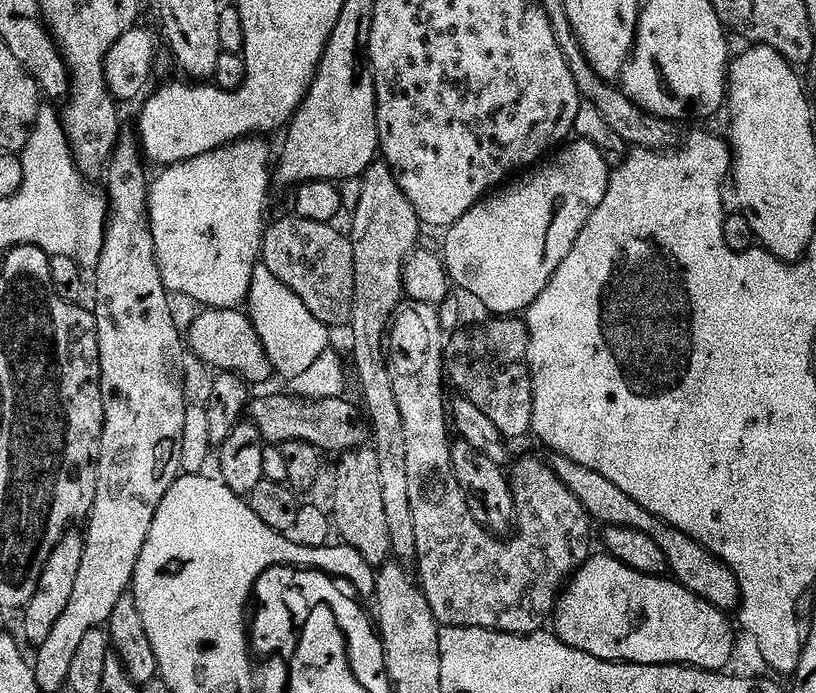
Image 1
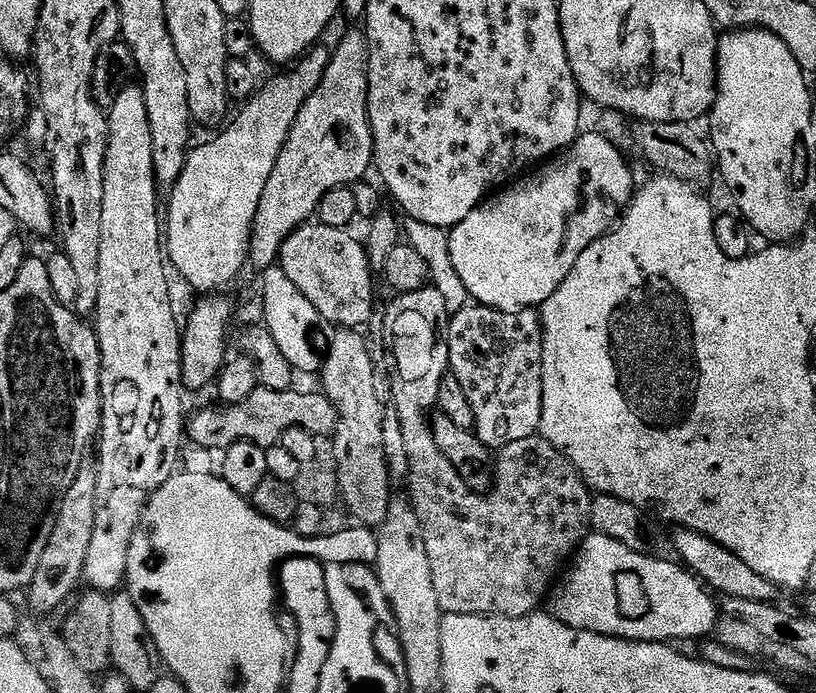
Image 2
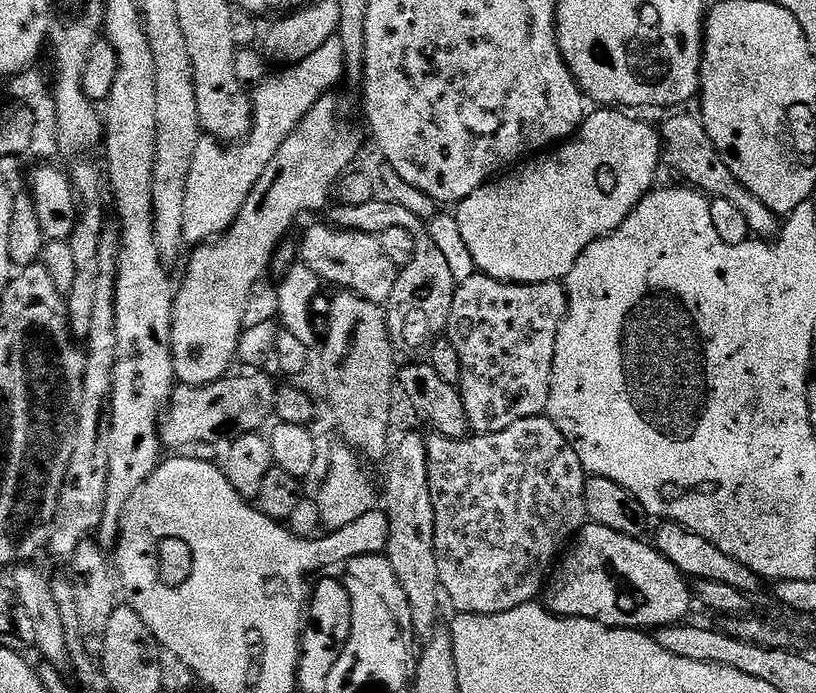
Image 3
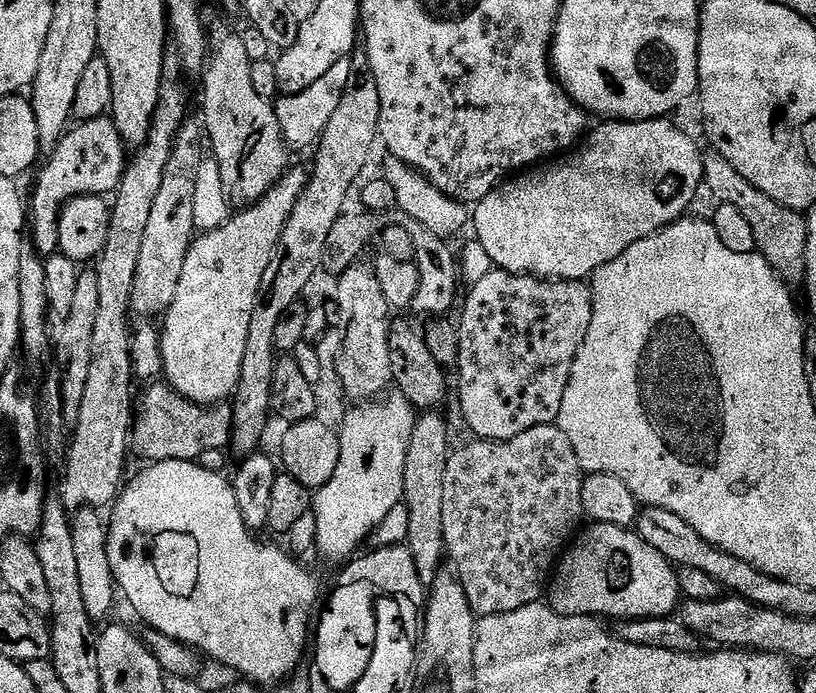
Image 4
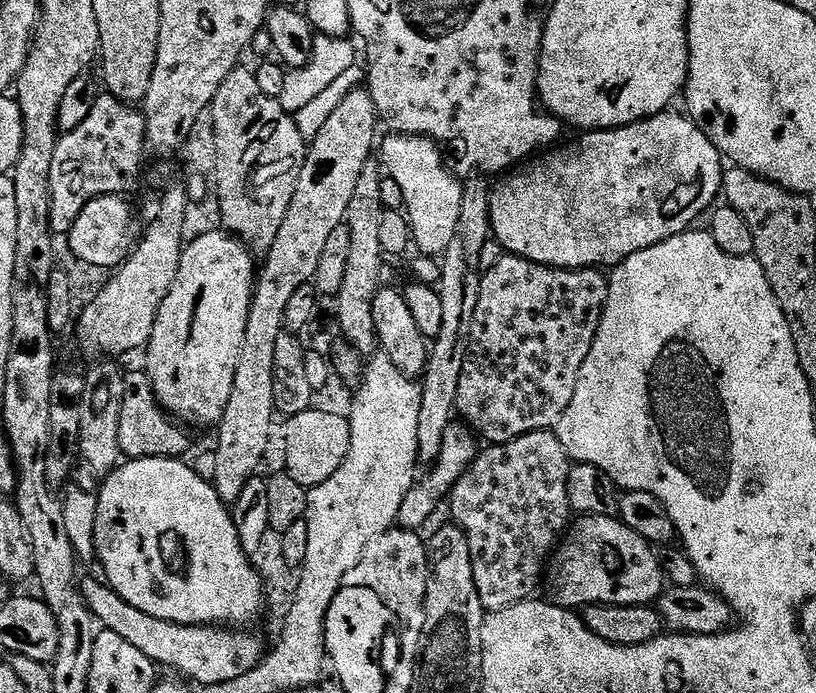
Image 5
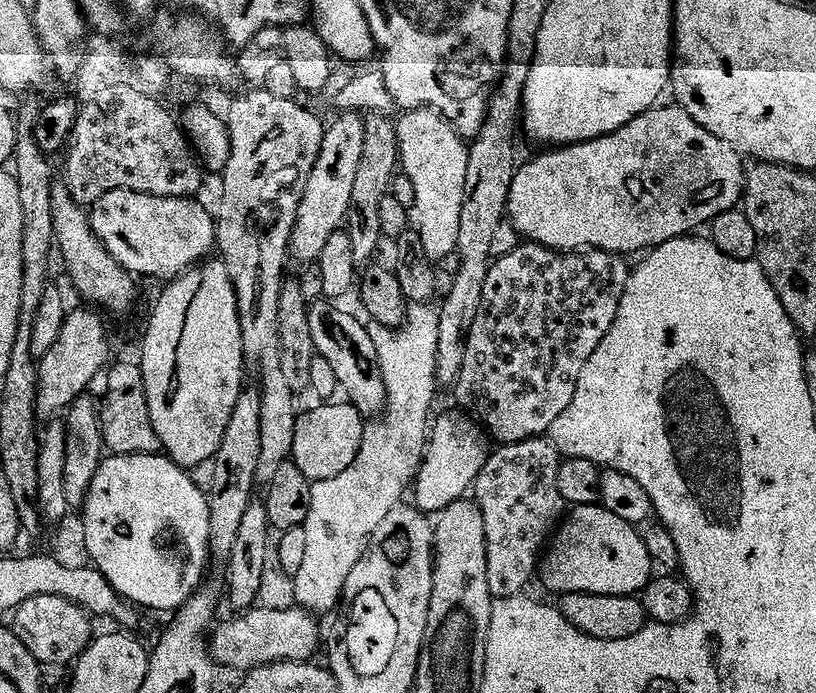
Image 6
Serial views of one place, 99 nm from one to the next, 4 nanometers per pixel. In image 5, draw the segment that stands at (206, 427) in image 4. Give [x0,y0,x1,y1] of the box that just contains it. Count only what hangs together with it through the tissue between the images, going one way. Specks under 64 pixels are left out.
[118,371,188,460]

